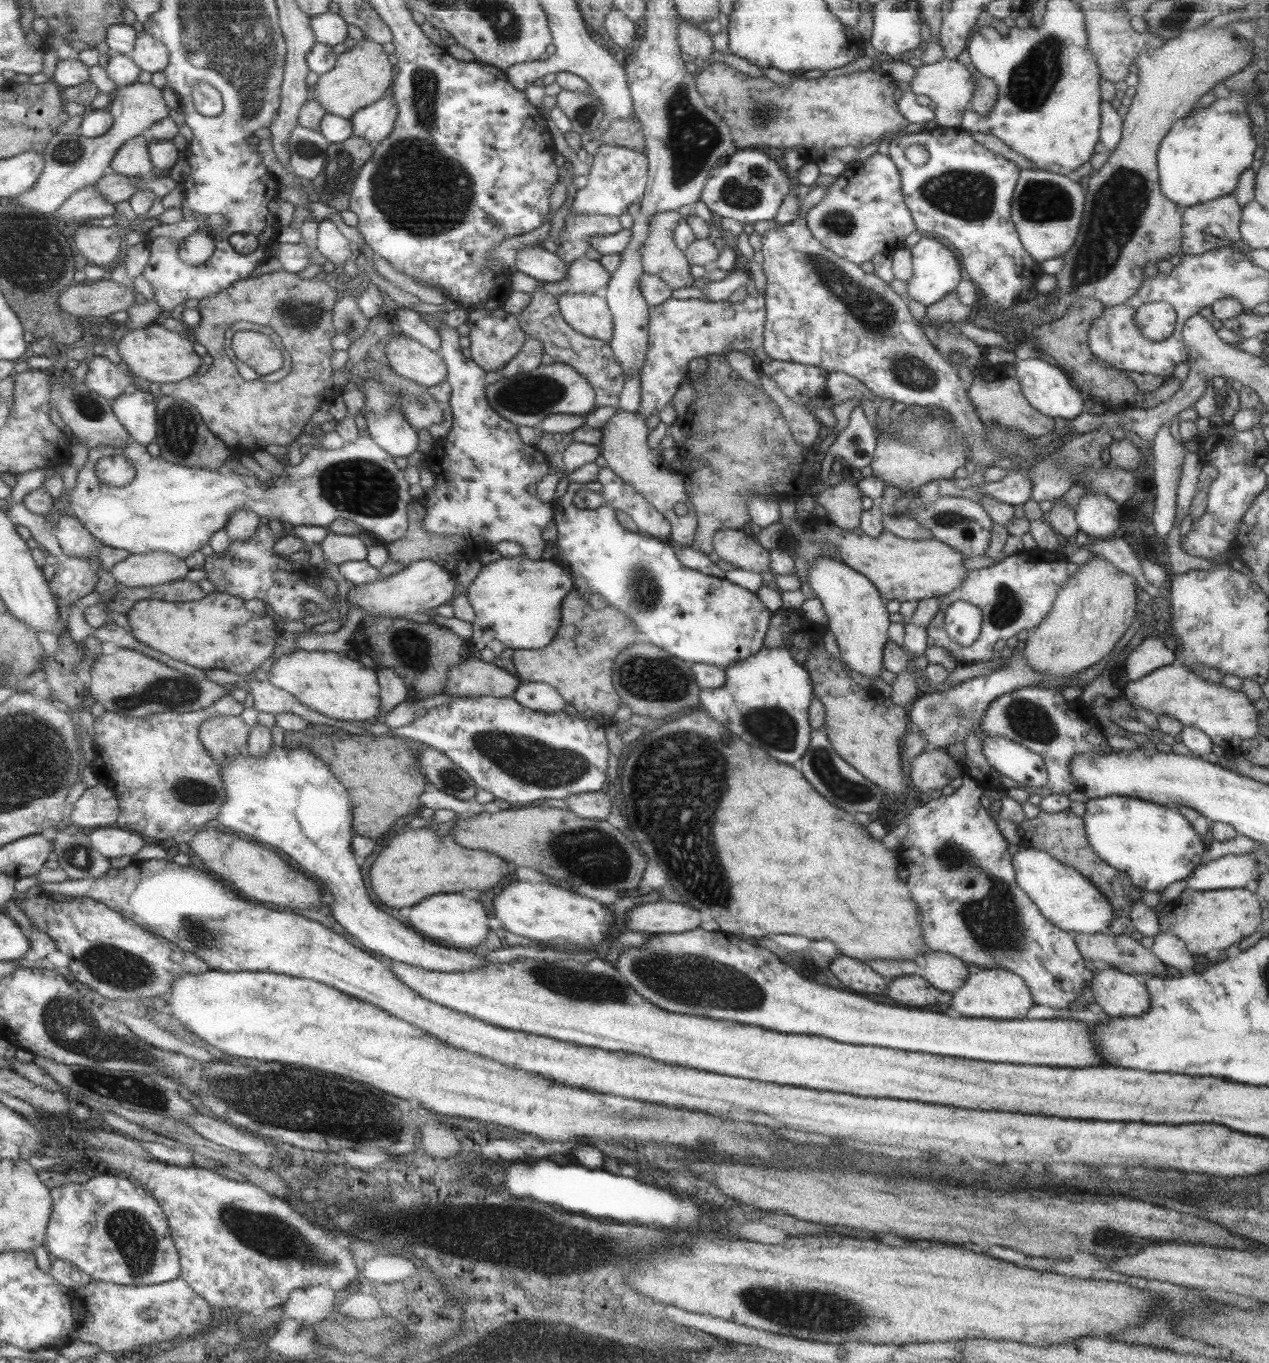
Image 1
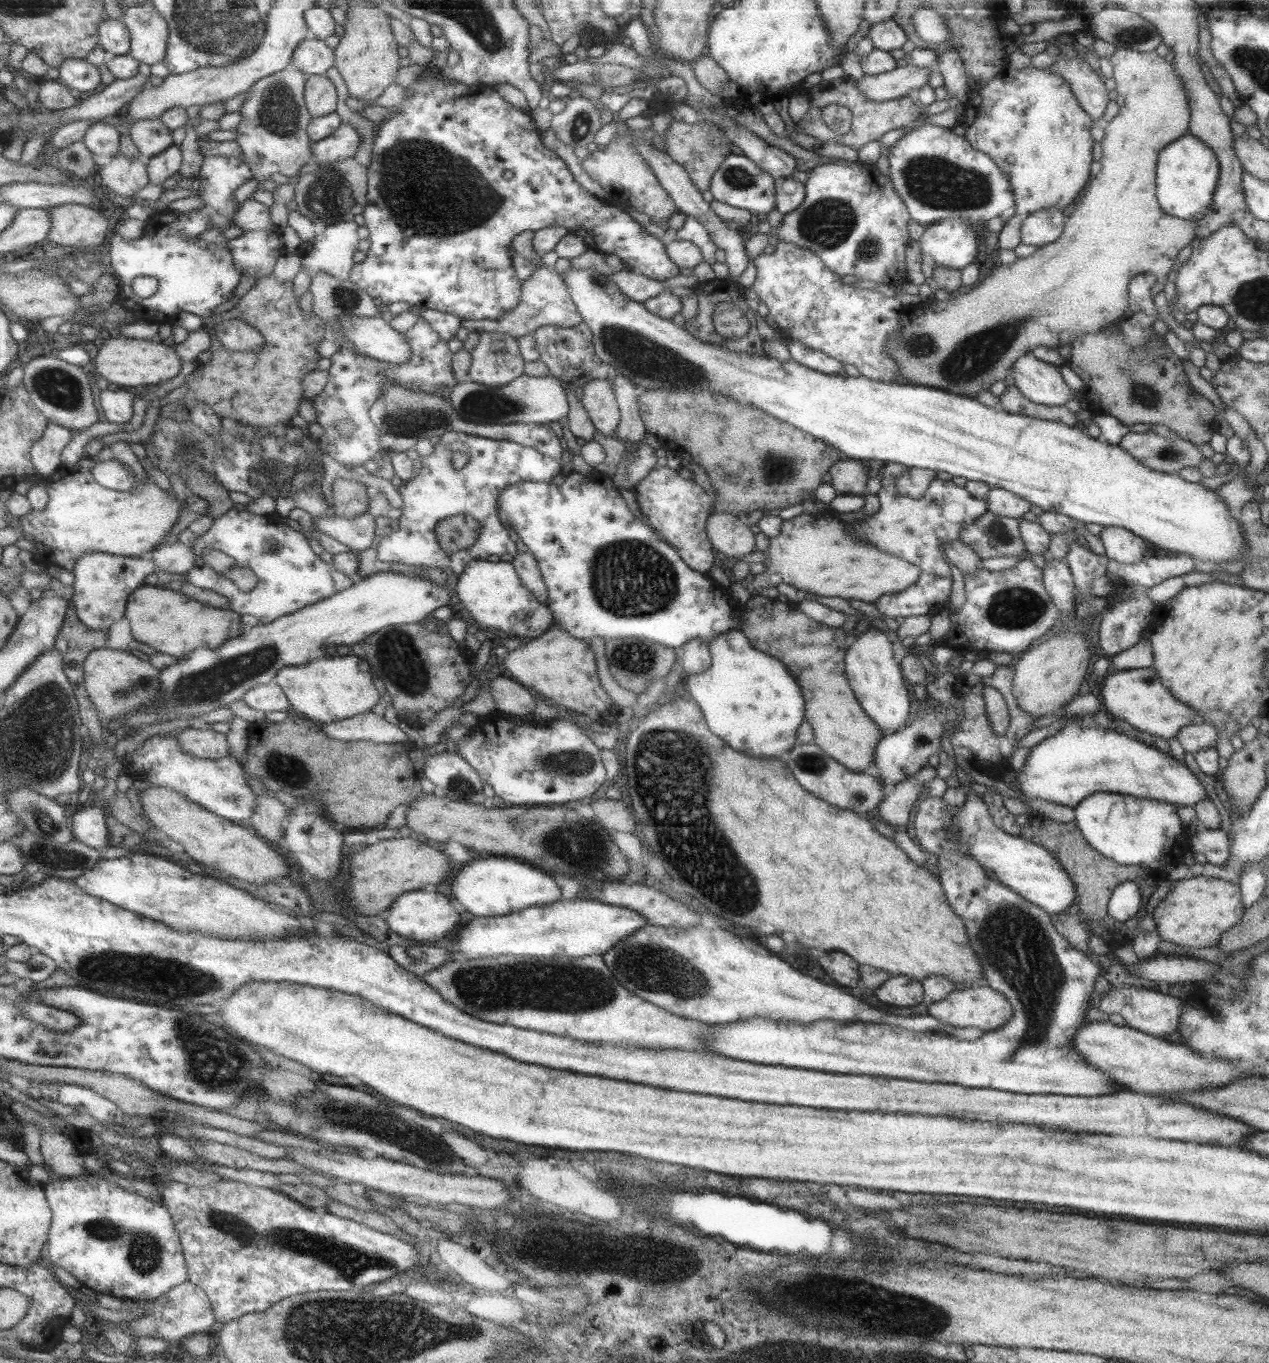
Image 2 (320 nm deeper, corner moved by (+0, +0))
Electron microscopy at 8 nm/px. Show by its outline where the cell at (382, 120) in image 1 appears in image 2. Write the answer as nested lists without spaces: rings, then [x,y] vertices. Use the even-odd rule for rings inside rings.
[[[347,122],[342,123],[331,136],[316,142],[312,152],[319,165],[329,164],[355,156],[361,143],[362,138],[355,124]]]

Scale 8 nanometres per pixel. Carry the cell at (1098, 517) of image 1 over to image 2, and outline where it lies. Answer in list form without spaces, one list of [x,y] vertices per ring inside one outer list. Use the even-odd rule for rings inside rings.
[[[1103,526],[1098,536],[1108,560],[1119,564],[1135,564],[1145,556],[1145,542],[1124,528]]]

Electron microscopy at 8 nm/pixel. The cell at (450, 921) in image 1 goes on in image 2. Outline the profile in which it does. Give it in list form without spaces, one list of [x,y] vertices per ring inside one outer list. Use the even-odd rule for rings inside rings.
[[[417,890],[417,892],[409,892],[401,898],[397,898],[397,904],[393,904],[389,918],[386,918],[393,932],[407,936],[407,938],[415,938],[415,940],[437,940],[446,936],[449,930],[455,928],[459,914],[449,906],[447,898],[439,892],[425,892],[425,890]]]

